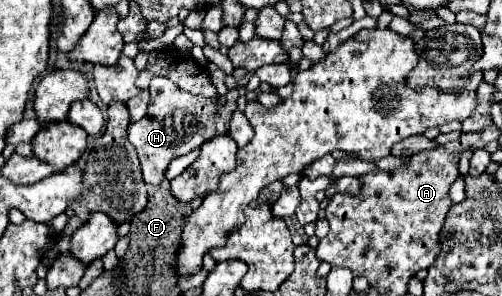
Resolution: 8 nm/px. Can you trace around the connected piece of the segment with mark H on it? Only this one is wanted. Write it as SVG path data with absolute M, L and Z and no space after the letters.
M154 77L150 81L148 111L140 121L130 123L128 129L128 139L136 147L144 181L150 185L160 185L160 181L164 179L164 171L174 157L186 155L198 149L204 141L228 133L232 113L236 111L236 99L238 91L228 91L226 103L220 105L220 97L206 99L202 95L192 95L178 89L178 85L164 77Z

